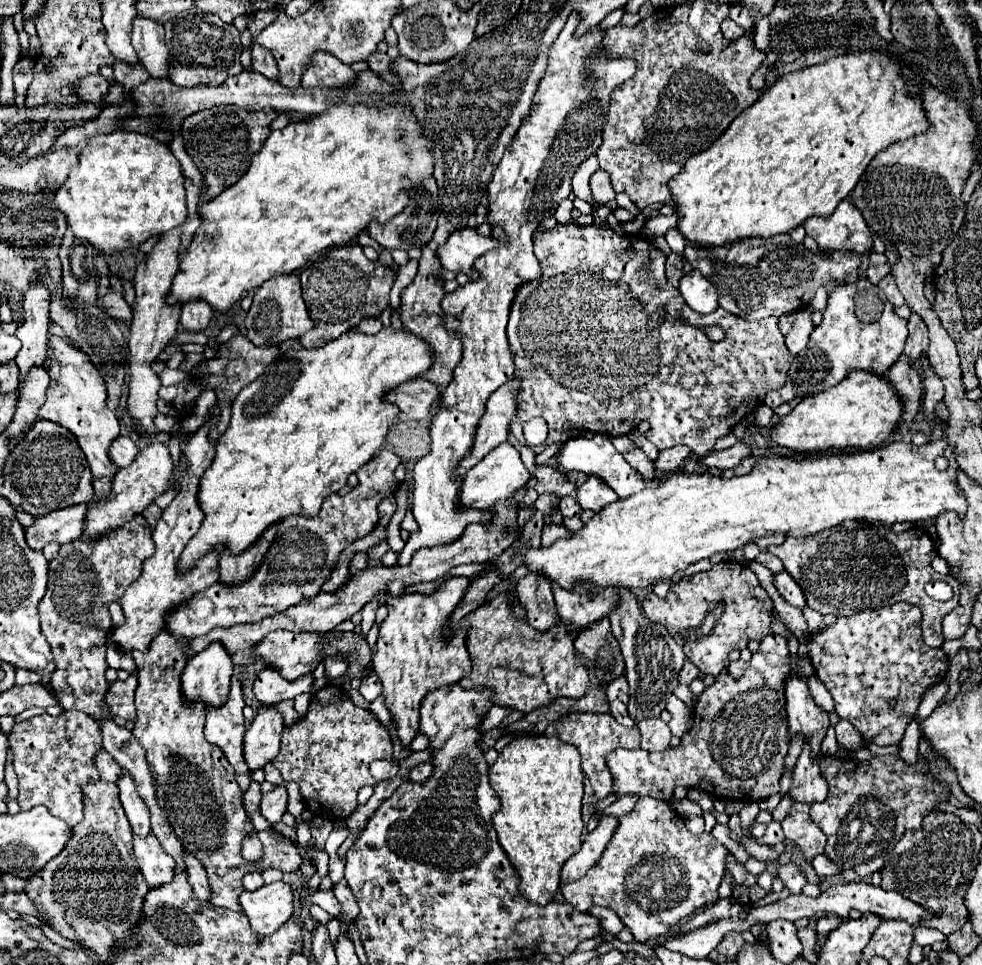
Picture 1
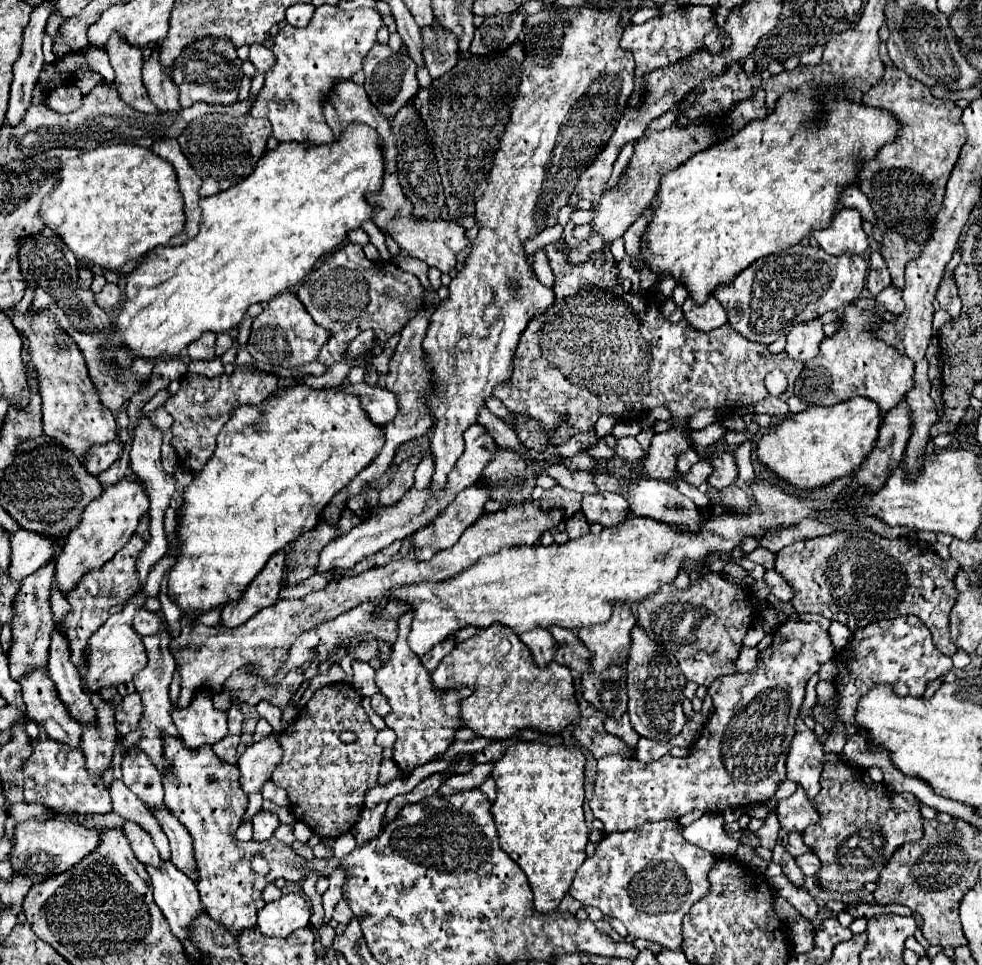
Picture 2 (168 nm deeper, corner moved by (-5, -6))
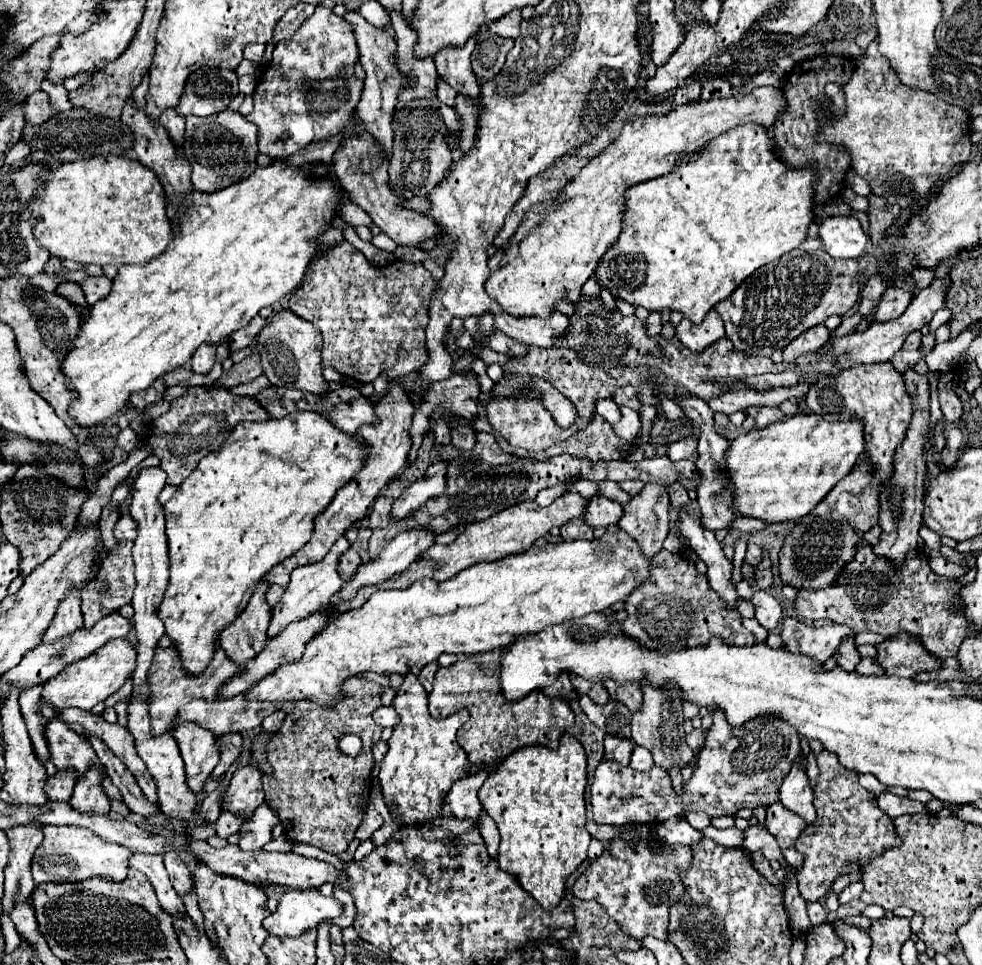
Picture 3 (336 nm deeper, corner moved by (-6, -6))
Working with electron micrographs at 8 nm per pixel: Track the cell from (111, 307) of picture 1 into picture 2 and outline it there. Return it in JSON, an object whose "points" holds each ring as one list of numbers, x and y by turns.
{"points":[[106,283,104,289,94,295,94,301,102,309,112,309,112,307,116,309,122,303,122,291,120,291,120,287,116,283]]}

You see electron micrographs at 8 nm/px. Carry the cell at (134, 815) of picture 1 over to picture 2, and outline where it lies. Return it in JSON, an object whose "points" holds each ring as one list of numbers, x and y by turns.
{"points":[[126,823,124,835,130,841,130,847,132,847,136,859,142,865,150,865,150,867,156,867,156,869,164,867,158,851,154,851,154,847,152,847,154,843,150,843,150,835,146,835,142,831,142,827,134,827,134,823]]}

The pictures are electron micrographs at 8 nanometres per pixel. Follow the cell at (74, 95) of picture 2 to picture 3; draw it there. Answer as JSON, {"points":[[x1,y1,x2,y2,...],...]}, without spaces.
{"points":[[37,91,37,93,29,95,27,107,25,107,27,123,41,125,53,115,55,115,55,109,53,109,53,103,51,103,51,99,49,99,49,95,45,91]]}

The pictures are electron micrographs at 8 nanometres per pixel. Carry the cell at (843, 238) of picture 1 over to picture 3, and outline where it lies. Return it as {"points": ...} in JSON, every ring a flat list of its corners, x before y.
{"points":[[853,215,827,217,819,227,819,237,833,259,857,259,867,245,867,235]]}

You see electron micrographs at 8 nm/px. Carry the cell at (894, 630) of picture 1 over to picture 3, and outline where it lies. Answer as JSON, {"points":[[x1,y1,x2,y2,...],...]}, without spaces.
{"points":[[901,631,899,635,877,643,875,649,875,661,883,667,885,675,913,679,919,673,939,673,943,667,941,661,923,647,923,641,919,637,903,635]]}

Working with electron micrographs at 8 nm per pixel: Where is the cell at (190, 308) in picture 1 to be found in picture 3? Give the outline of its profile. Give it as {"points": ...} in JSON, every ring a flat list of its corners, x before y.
{"points":[[203,343,191,359,191,369,195,373,207,373,213,367,213,363,215,363,215,345]]}

